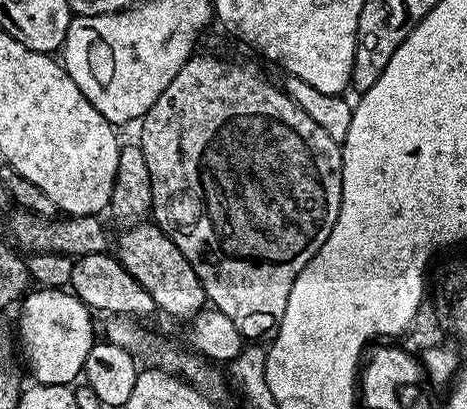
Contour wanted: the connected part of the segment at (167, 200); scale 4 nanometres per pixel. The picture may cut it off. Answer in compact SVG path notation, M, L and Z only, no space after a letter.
M194 54L179 73L175 73L175 81L163 89L163 97L151 105L145 118L140 120L141 139L139 145L143 149L143 157L147 157L147 169L151 173L151 212L152 222L191 261L191 269L195 269L195 277L205 290L205 298L219 313L229 317L241 334L242 340L257 341L260 335L268 336L281 324L283 309L287 309L287 297L291 293L291 285L295 285L295 277L319 253L323 241L331 237L331 229L339 217L341 194L343 193L343 177L341 176L341 147L280 86L277 87L269 79L264 79L257 71L244 67L241 63L228 63L225 59L216 59L213 55Z

